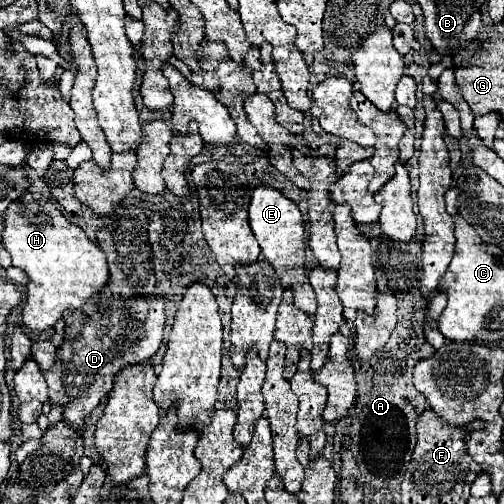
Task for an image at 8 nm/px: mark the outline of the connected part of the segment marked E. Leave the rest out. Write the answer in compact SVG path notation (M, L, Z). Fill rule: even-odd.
M260 185L254 189L252 199L250 199L250 227L252 233L262 249L264 259L274 267L276 275L280 277L281 285L290 289L294 293L294 305L308 313L314 315L316 313L316 297L314 297L314 289L308 283L308 271L306 271L306 257L304 257L304 219L300 215L300 209L296 207L296 203L292 203L290 199L286 199L282 193L278 193L276 189L268 187L268 185Z

